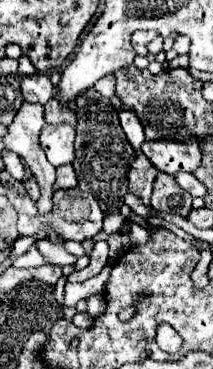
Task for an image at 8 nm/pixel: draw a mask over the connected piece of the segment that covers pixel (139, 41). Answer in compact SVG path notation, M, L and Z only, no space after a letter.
M137 30L133 36L131 36L131 44L135 48L137 54L145 56L147 54L147 44L157 36L155 30Z

